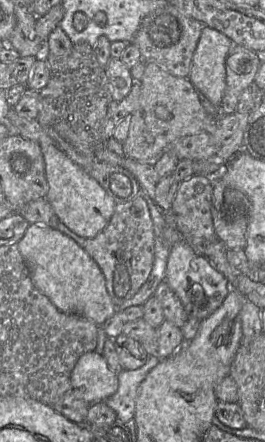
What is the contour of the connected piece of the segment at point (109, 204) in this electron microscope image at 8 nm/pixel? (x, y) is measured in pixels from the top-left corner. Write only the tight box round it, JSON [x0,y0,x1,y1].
[40,143,116,239]

